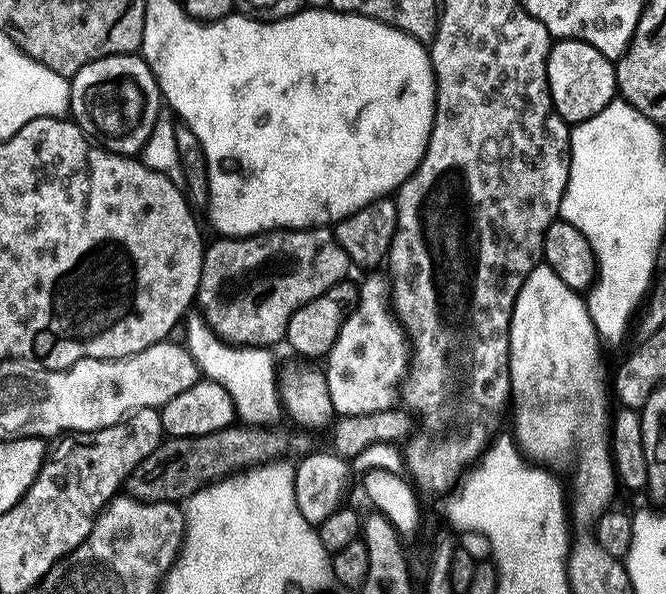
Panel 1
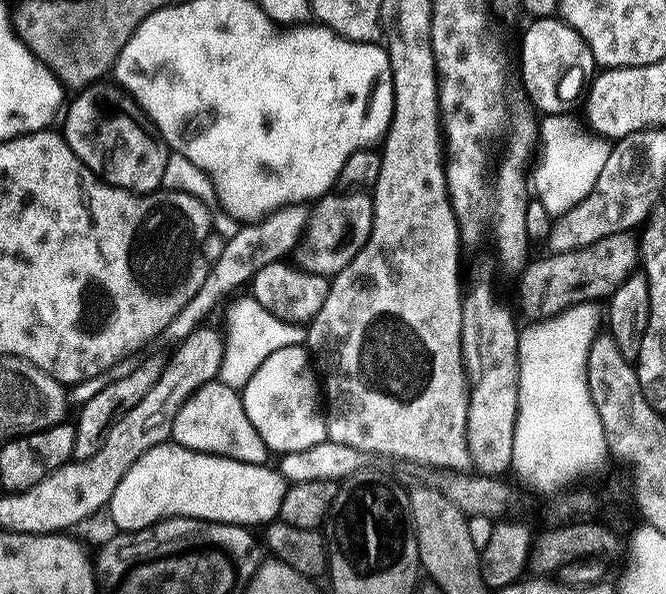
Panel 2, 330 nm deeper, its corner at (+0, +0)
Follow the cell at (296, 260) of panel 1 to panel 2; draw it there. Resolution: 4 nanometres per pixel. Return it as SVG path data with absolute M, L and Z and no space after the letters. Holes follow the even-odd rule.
M333 190L315 201L310 225L298 245L294 260L299 267L319 276L334 277L366 246L374 222L372 197L364 190Z

